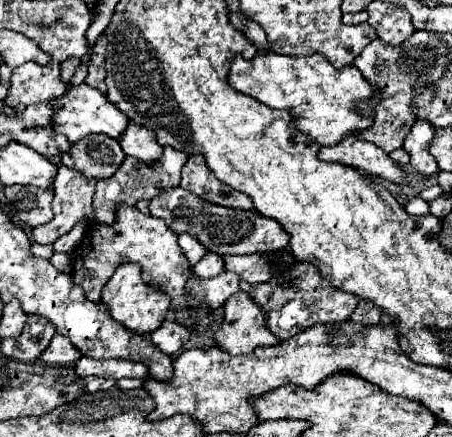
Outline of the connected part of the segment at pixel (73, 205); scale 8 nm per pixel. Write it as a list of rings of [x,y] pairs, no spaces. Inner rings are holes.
[[[59,165],[53,195],[55,219],[47,225],[35,227],[33,241],[41,245],[51,245],[61,235],[69,233],[69,229],[73,229],[73,225],[81,221],[81,217],[89,217],[93,221],[93,193],[95,181],[85,181],[81,173],[73,173],[73,169],[65,169],[65,165]]]

